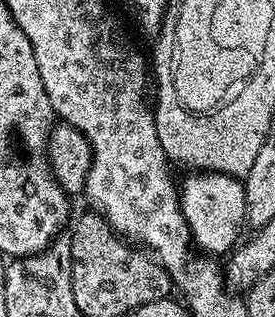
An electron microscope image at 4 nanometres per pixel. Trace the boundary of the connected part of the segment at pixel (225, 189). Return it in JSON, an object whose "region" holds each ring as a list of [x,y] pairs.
{"region":[[[192,172],[187,176],[189,178],[179,183],[178,189],[180,207],[192,233],[193,243],[199,249],[201,246],[206,253],[212,254],[208,256],[227,255],[241,241],[240,233],[246,230],[248,205],[243,181],[225,174],[203,172]]]}

